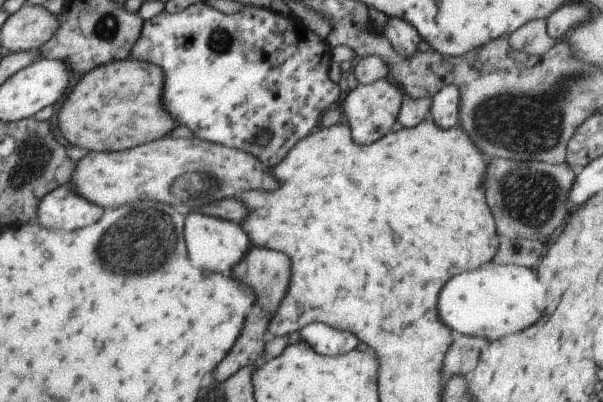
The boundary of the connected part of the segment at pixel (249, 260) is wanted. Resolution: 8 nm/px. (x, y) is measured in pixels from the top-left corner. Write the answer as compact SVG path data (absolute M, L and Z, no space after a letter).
M251 245L250 250L246 252L246 256L232 268L230 275L254 290L256 304L254 304L252 312L246 316L244 326L242 326L240 331L240 336L234 342L234 346L228 352L228 356L214 370L214 376L216 376L214 380L218 380L218 382L230 378L230 376L246 365L255 364L256 360L262 356L263 345L269 335L268 325L272 318L274 318L274 313L278 310L279 304L284 300L286 292L288 292L290 260L284 254L280 254L280 252L272 252L272 250Z

